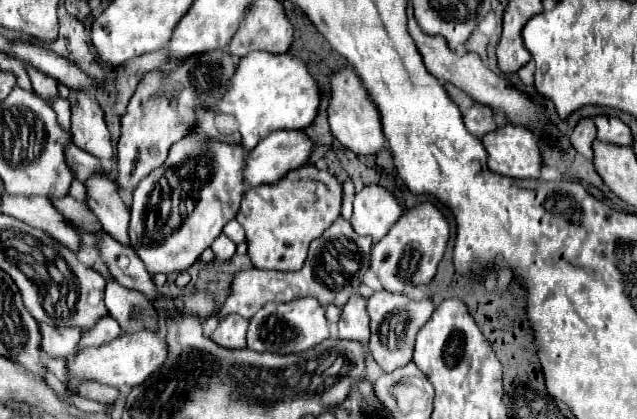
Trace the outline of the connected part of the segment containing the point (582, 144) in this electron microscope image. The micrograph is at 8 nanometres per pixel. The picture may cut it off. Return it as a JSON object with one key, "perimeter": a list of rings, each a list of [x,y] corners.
{"perimeter":[[[583,118],[579,120],[579,124],[573,128],[573,134],[571,134],[571,144],[573,148],[583,154],[585,158],[591,160],[591,144],[593,140],[597,138],[597,128],[593,124],[591,118]]]}

